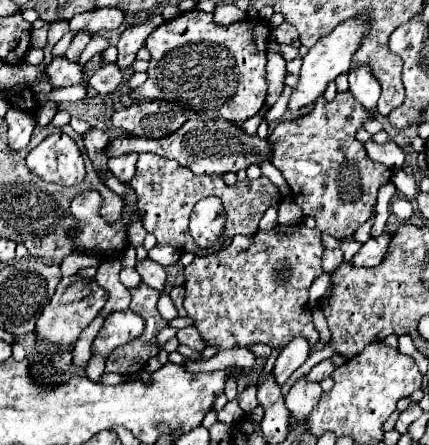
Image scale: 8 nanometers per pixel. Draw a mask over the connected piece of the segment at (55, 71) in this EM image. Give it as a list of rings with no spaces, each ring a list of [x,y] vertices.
[[[54,57],[46,69],[46,75],[56,89],[82,83],[82,67],[78,63],[68,61],[66,57]]]

